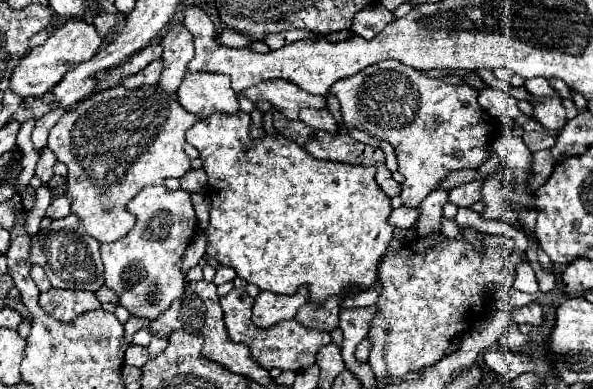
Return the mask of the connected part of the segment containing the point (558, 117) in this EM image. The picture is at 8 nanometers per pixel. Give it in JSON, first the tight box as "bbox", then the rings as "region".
{"bbox":[526,78,566,130],"region":[[[530,78],[526,80],[526,90],[532,96],[532,110],[534,110],[534,118],[554,130],[554,128],[564,128],[566,124],[566,112],[562,106],[562,98],[560,94],[554,90],[554,86],[546,80],[546,78]]]}

